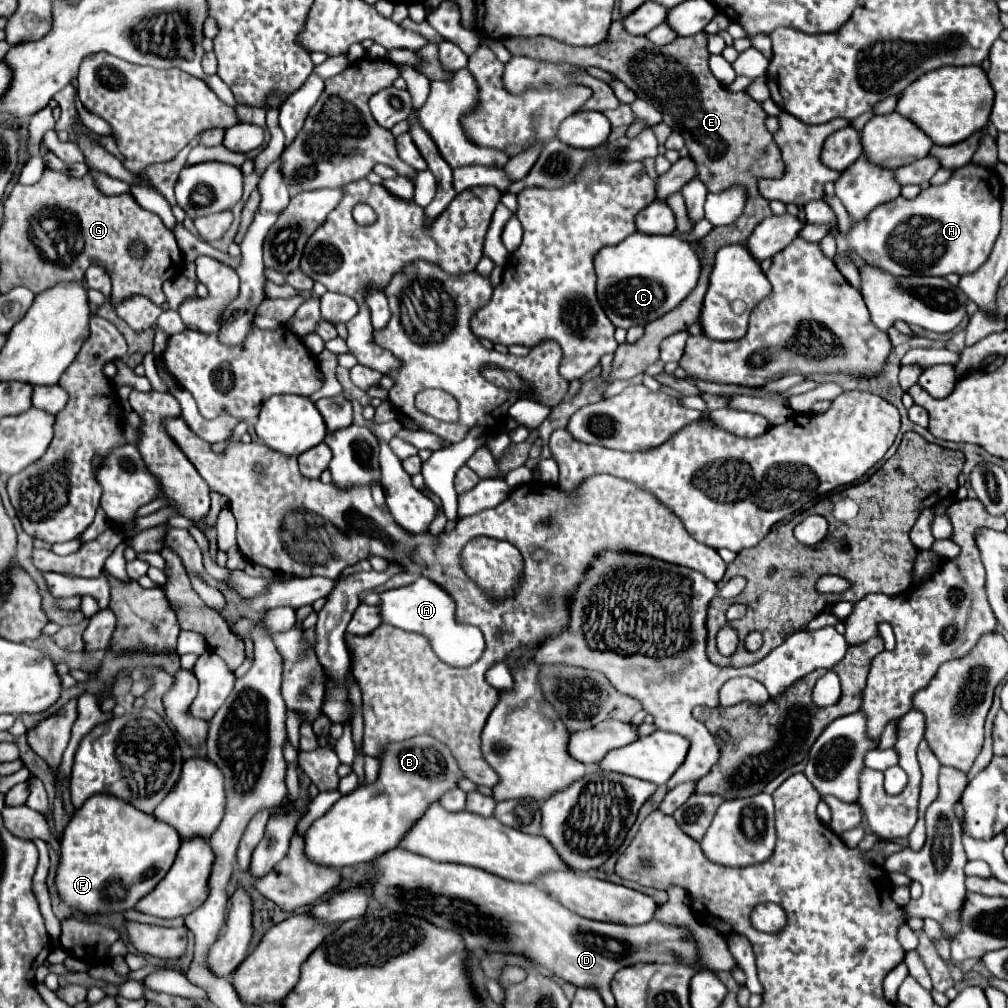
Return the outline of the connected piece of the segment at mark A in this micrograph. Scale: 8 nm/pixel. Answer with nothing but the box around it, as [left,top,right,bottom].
[379,576,485,667]

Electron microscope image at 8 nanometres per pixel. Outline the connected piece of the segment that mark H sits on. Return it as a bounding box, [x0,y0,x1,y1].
[837,162,1001,276]

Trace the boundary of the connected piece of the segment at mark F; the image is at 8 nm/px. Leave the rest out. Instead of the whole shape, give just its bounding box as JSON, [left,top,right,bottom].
[57,796,181,916]

